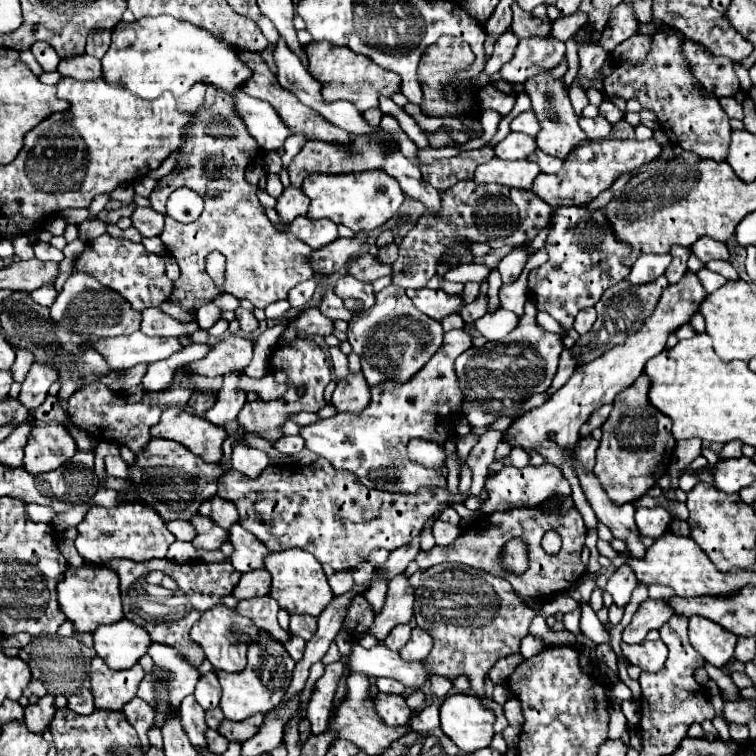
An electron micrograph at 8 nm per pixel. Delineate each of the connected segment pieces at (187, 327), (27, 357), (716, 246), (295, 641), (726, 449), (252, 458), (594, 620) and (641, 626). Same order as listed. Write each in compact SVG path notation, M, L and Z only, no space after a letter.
M152 307L142 311L142 331L146 335L160 335L160 337L172 337L172 335L192 334L199 325L196 320L184 323L174 321L170 315L162 313L160 307Z
M16 349L16 358L14 365L12 365L12 373L14 373L14 379L18 381L18 383L22 383L24 381L24 377L26 377L26 373L30 371L30 367L32 367L32 353L27 349Z
M710 237L698 239L698 241L692 245L692 253L694 253L702 263L708 263L710 259L728 259L728 257L730 257L726 243L720 243L720 241L710 239Z
M290 637L290 641L288 641L288 643L284 643L284 647L288 649L288 653L290 653L290 657L292 657L294 661L300 661L300 659L302 659L302 655L304 655L306 641L304 641L304 639L300 639L300 637Z
M730 441L722 447L718 457L742 457L742 441Z
M234 443L232 447L232 467L242 471L246 477L254 479L262 473L262 469L270 463L268 455L264 451L258 451L244 443Z
M588 602L581 603L580 632L592 640L596 645L610 642L608 629L598 619Z
M646 599L644 603L640 603L630 625L624 629L622 639L626 643L642 643L650 629L660 629L672 615L674 609L666 599Z

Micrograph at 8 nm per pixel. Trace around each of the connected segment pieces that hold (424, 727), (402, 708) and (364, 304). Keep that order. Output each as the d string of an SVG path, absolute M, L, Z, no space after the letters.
M428 705L422 711L418 711L410 721L412 731L432 731L438 727L438 705Z
M378 693L378 715L382 715L384 723L390 725L406 725L412 717L412 709L406 705L404 695L392 695L392 693Z
M350 273L342 275L336 281L334 293L344 301L344 307L350 311L366 311L376 303L376 293L372 289L372 283L358 281Z

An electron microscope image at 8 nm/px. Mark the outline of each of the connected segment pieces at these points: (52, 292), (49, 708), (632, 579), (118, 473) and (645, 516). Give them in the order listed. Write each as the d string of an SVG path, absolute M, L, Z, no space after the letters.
M46 283L46 285L42 285L42 287L32 291L32 299L36 303L40 303L40 305L46 305L46 307L50 307L54 303L56 295L58 295L58 291L56 291L54 283Z
M46 693L44 697L40 697L36 703L30 703L28 707L26 707L26 717L24 717L24 721L26 721L26 725L30 727L30 731L34 731L34 733L44 733L44 729L48 727L48 723L50 723L50 719L54 717L54 711L56 711L56 707L54 707L54 695L50 695L50 693Z
M622 565L616 569L616 573L608 579L608 585L606 585L606 591L612 595L614 603L624 607L628 601L630 601L630 595L634 591L634 587L638 585L636 581L636 575L632 571L632 567L628 565Z
M108 455L104 458L106 472L119 478L128 478L128 465L120 456Z
M638 507L636 509L636 525L638 525L638 531L642 535L646 535L646 537L652 537L652 539L656 539L658 535L662 535L662 531L668 529L670 519L672 517L662 507L654 507L654 509Z

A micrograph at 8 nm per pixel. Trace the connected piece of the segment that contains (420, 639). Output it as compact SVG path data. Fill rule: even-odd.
M414 627L410 641L398 653L402 655L404 661L422 661L430 653L430 649L432 649L432 637L420 627Z

